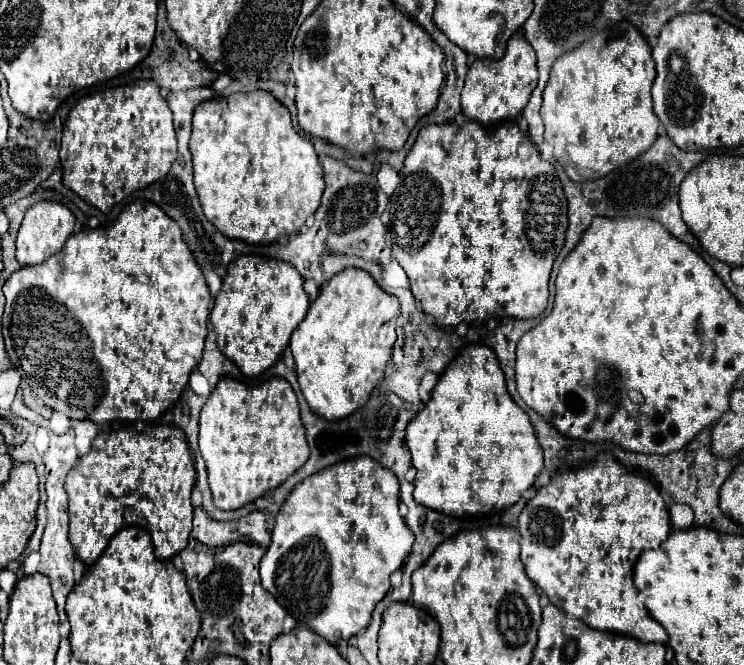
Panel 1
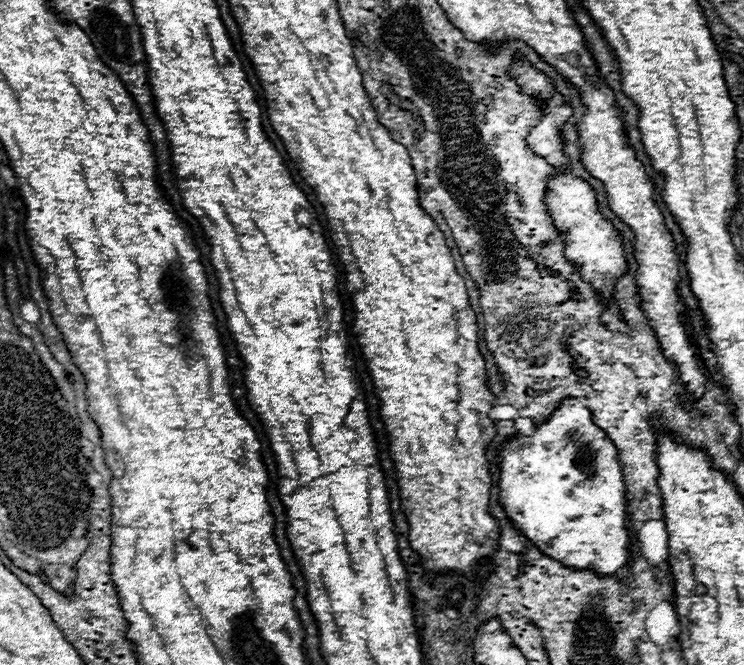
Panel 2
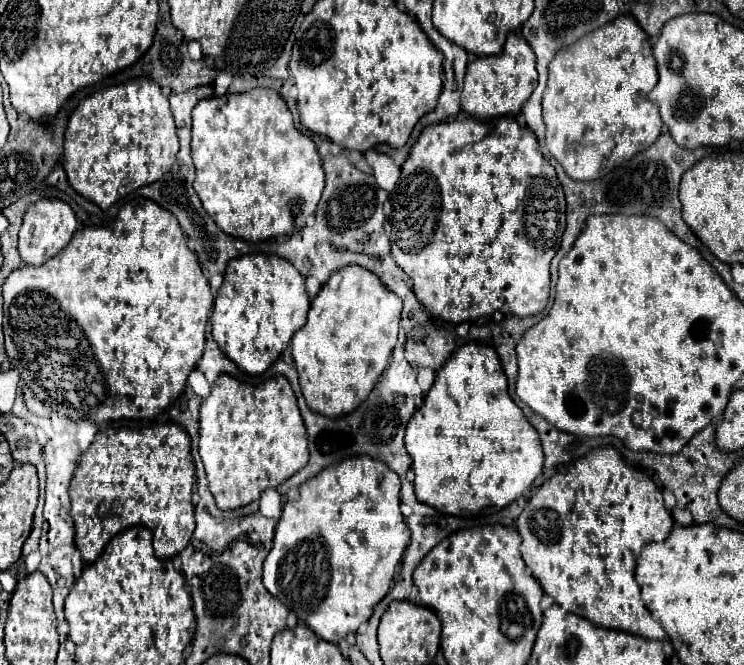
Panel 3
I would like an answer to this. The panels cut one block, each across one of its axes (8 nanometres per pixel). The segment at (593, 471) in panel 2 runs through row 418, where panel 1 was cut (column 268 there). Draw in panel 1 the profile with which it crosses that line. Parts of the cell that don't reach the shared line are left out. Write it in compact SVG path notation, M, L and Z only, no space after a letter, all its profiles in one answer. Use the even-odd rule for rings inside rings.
M360 456L360 458L352 458L346 462L338 462L334 466L328 466L316 474L310 474L306 480L298 482L292 492L288 494L286 502L282 504L280 512L276 514L276 526L272 530L272 542L260 562L260 580L264 590L268 590L282 608L288 610L288 614L292 614L296 618L298 624L308 626L310 630L314 630L316 634L320 634L322 638L326 638L330 644L338 644L340 640L348 640L352 636L356 636L362 628L368 626L370 618L372 618L372 610L374 606L386 596L386 592L390 590L390 576L392 572L396 572L398 568L402 568L404 560L408 558L408 554L412 552L412 544L414 544L414 534L406 528L404 518L398 512L398 480L396 476L392 476L392 472L388 472L386 468L382 468L376 460L372 460L370 456Z

